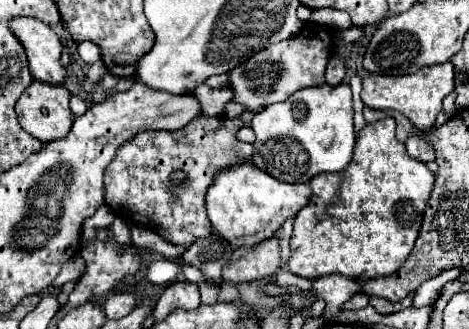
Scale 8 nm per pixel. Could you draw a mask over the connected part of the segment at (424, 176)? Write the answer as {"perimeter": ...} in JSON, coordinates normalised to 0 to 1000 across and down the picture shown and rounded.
{"perimeter":[[[821,356],[804,374],[783,374],[761,416],[753,495],[723,526],[693,526],[663,544],[663,617],[646,629],[625,678],[616,818],[629,836],[676,848],[689,836],[736,836],[748,848],[795,848],[842,830],[868,787],[889,726],[906,617],[923,574],[928,532],[906,495],[868,471],[864,441],[842,416],[842,362]]]}

